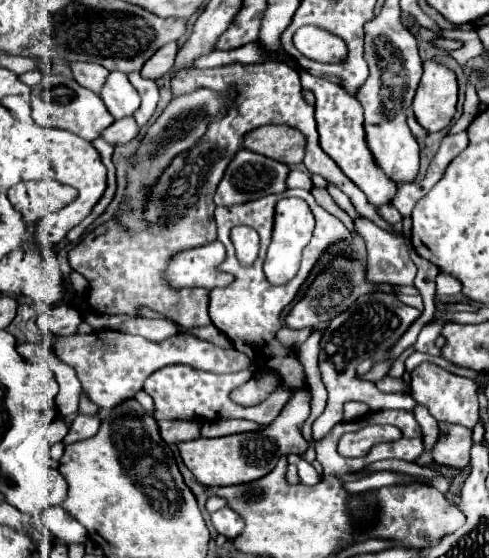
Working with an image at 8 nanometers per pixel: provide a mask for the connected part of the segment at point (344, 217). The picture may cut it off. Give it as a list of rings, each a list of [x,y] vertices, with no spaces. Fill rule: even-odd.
[[[312,189],[312,195],[316,197],[318,205],[322,205],[328,213],[332,213],[334,217],[338,217],[338,219],[346,225],[346,229],[348,229],[348,231],[354,231],[352,219],[348,217],[348,213],[346,213],[346,211],[342,211],[342,209],[340,209],[332,199],[330,199],[330,195],[328,195],[328,191],[326,191],[326,189]]]

